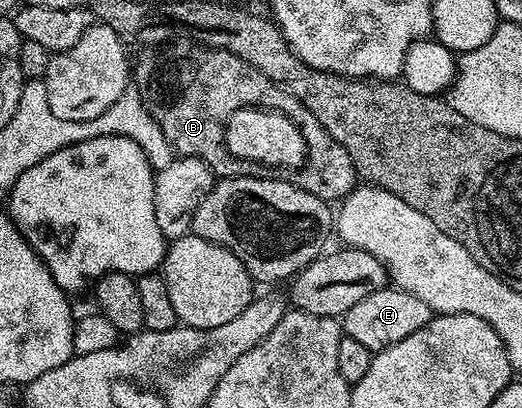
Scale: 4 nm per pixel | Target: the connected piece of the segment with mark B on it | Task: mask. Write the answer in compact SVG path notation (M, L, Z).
M187 40L191 42L171 42L168 46L159 46L156 50L147 50L139 58L139 63L136 61L133 66L133 82L137 87L139 95L143 98L143 104L150 110L151 115L155 118L155 123L161 128L161 132L169 140L172 151L176 155L185 157L197 157L205 162L207 168L215 174L216 179L221 178L258 178L261 174L261 166L258 162L250 162L248 159L238 158L227 147L227 132L225 129L225 123L236 114L239 109L245 109L247 107L262 107L265 110L275 110L282 114L287 115L292 121L299 126L301 136L305 140L305 148L307 149L307 156L294 175L293 181L296 186L299 186L305 192L313 192L313 196L322 198L324 202L328 204L338 203L340 200L347 197L357 185L357 175L355 173L355 165L353 160L349 160L349 152L345 152L345 148L341 148L341 144L337 144L337 140L333 140L333 136L329 136L329 132L325 132L325 128L321 124L321 120L317 120L317 116L313 116L313 112L309 112L309 108L305 108L301 104L301 100L297 100L293 96L289 96L289 92L285 92L277 84L273 84L273 80L269 80L269 76L265 76L265 72L257 72L257 68L253 68L253 64L245 64L245 60L241 60L241 56L233 56L233 52L225 52L224 50L218 50L212 46L204 46L202 42L198 40Z

